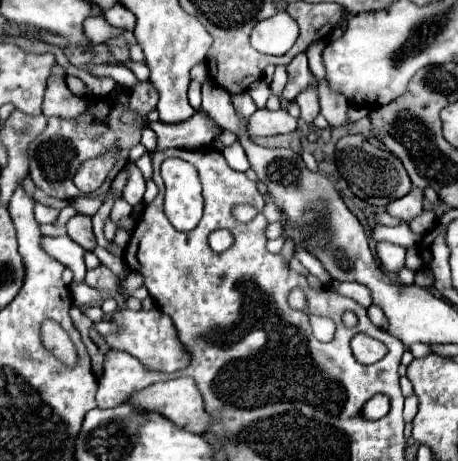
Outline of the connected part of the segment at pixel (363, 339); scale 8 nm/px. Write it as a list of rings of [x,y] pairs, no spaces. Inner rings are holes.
[[[356,334],[356,336],[352,338],[350,346],[352,346],[354,358],[356,358],[360,364],[374,364],[374,362],[382,360],[382,358],[386,356],[386,352],[388,352],[388,348],[386,348],[382,342],[374,340],[374,338],[366,336],[366,334]]]

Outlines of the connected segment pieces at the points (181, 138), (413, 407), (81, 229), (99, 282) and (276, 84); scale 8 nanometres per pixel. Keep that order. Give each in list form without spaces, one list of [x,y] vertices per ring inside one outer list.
[[[196,112],[186,122],[176,124],[164,124],[158,120],[148,124],[148,128],[152,128],[158,134],[158,150],[202,148],[208,146],[220,132],[220,126],[204,112]]]
[[[410,394],[406,396],[406,404],[404,404],[404,420],[410,422],[416,416],[416,412],[418,412],[418,398],[416,394]]]
[[[74,216],[68,224],[68,236],[78,242],[82,248],[86,250],[92,250],[96,246],[96,240],[94,240],[94,234],[92,234],[92,222],[88,216]]]
[[[100,266],[100,268],[94,268],[94,270],[88,270],[84,282],[86,282],[88,286],[100,290],[100,292],[112,294],[118,303],[119,308],[124,306],[123,304],[126,302],[126,299],[118,295],[118,284],[120,284],[120,280],[118,280],[118,276],[116,276],[112,270],[108,270],[106,266]]]
[[[276,66],[276,72],[274,72],[274,80],[272,80],[272,84],[270,84],[270,88],[272,88],[272,92],[274,94],[280,94],[282,92],[282,88],[284,88],[284,84],[286,84],[286,66]]]

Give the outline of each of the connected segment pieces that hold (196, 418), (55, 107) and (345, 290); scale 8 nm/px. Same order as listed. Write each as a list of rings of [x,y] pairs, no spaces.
[[[178,378],[178,380],[166,380],[166,382],[152,384],[146,390],[140,390],[138,394],[130,396],[126,400],[126,404],[138,406],[140,410],[154,410],[156,414],[170,418],[170,422],[174,422],[176,426],[182,426],[184,430],[190,430],[190,432],[196,432],[196,434],[206,432],[206,428],[210,424],[210,416],[204,412],[202,396],[200,396],[198,388],[194,386],[192,378]]]
[[[60,64],[54,66],[52,76],[48,78],[48,86],[46,86],[46,94],[44,94],[44,102],[42,102],[42,114],[44,116],[62,116],[62,118],[76,118],[80,116],[86,108],[84,108],[84,98],[74,96],[66,82],[66,72]]]
[[[330,282],[330,284],[328,284],[328,288],[330,288],[332,292],[338,292],[338,294],[342,294],[342,296],[352,298],[352,300],[358,300],[358,302],[360,302],[360,306],[366,306],[366,308],[368,308],[368,306],[372,304],[368,290],[366,290],[364,286],[360,286],[360,284],[348,284],[348,282]]]

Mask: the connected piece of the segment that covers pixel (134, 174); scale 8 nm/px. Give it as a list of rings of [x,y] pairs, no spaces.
[[[136,164],[130,166],[130,178],[128,178],[128,184],[124,186],[122,196],[124,196],[124,200],[126,200],[130,206],[142,202],[142,196],[144,196],[144,178],[142,178],[140,170],[136,168]]]

